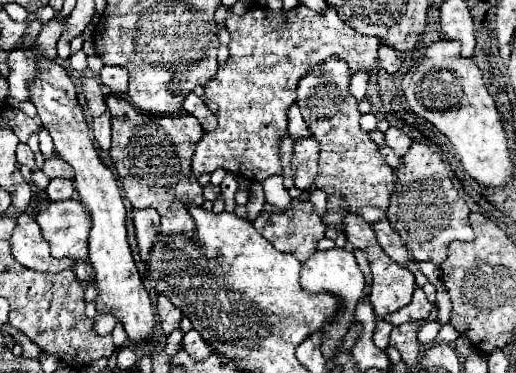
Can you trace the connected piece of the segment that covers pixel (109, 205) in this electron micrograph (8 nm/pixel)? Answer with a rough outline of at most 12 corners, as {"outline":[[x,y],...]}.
{"outline":[[38,59],[28,83],[92,215],[96,311],[134,345],[156,315],[126,237],[118,183],[94,149],[74,83]]}

